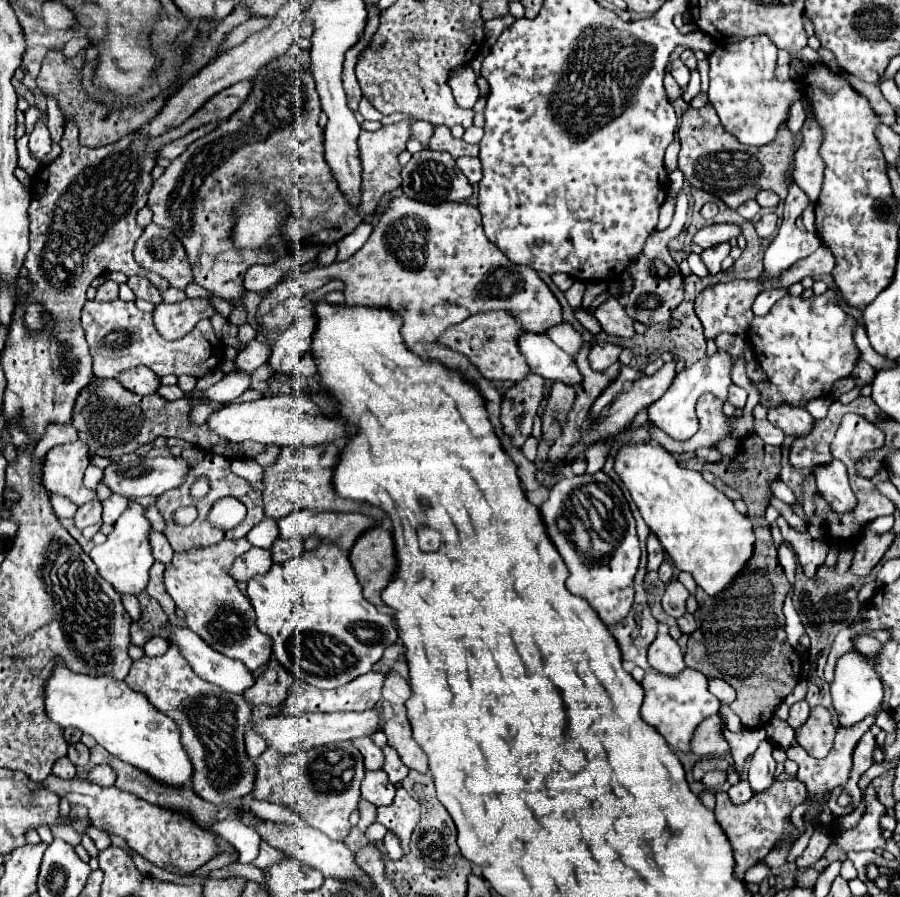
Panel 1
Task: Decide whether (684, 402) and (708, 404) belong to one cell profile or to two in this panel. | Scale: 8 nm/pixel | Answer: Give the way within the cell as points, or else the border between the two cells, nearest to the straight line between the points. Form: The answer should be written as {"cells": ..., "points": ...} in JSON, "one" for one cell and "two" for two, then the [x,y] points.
{"cells":"two","points":[[698,431],[699,422],[695,406],[703,394],[711,393],[718,399],[721,399],[726,405]]}

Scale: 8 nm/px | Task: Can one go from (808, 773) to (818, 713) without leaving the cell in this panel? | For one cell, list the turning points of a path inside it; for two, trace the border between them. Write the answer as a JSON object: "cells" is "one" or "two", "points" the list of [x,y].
{"cells":"two","points":[[798,745],[801,745],[810,755],[812,755],[812,757],[824,758],[826,757],[826,755],[828,755],[829,750],[833,745],[837,728]]}

